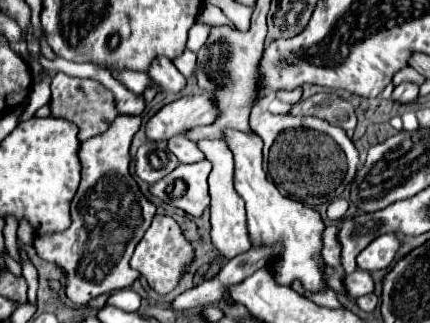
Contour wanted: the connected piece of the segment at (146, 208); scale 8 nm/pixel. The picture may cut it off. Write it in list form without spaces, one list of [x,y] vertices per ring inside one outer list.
[[[117,116],[105,134],[81,144],[83,172],[71,202],[69,230],[33,238],[37,254],[63,268],[65,296],[75,306],[85,306],[99,294],[129,288],[139,278],[139,272],[129,266],[129,258],[155,216],[155,206],[143,196],[129,172],[129,146],[139,128],[141,116]]]

